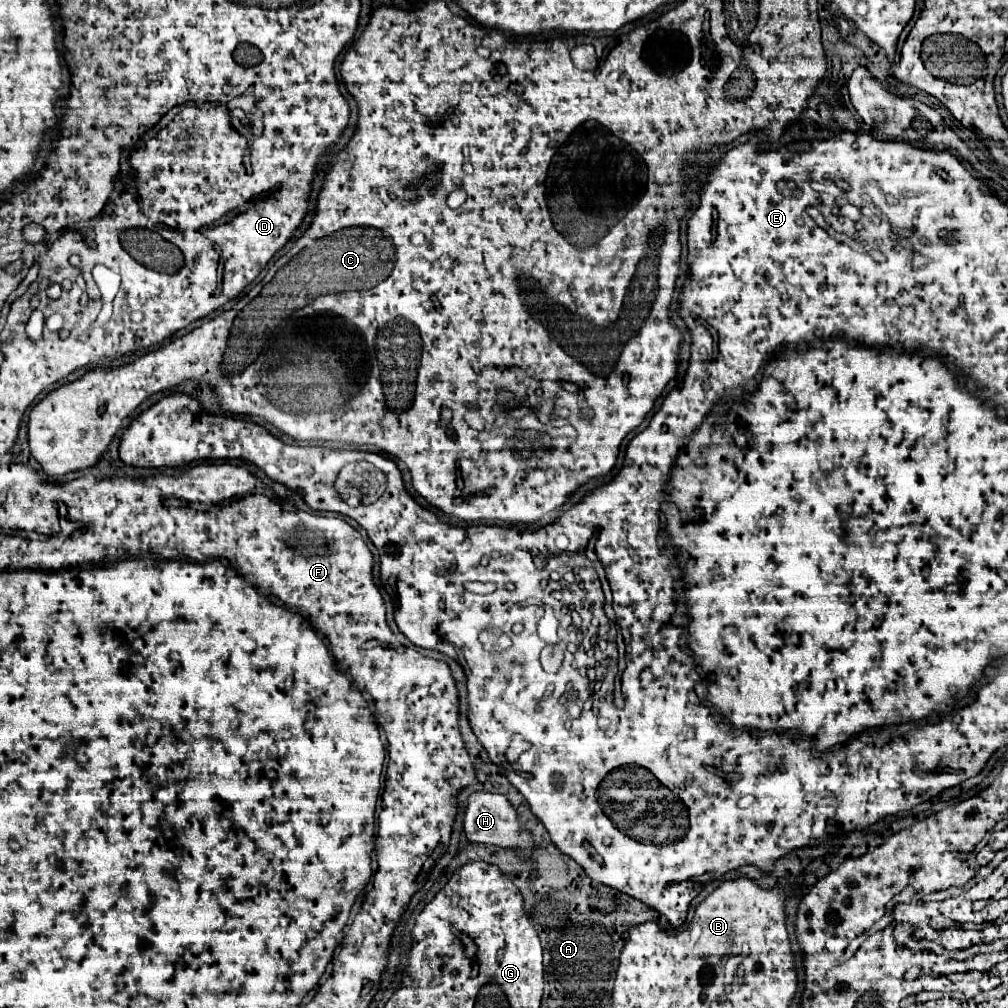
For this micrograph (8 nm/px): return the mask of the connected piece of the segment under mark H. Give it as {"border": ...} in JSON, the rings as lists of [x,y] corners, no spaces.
{"border":[[[473,791],[467,799],[467,807],[465,807],[465,819],[463,819],[463,829],[469,841],[475,843],[483,843],[483,845],[499,845],[499,847],[511,847],[517,849],[521,855],[529,855],[533,849],[533,839],[521,831],[519,821],[517,821],[517,813],[511,807],[511,803],[497,793],[489,793],[489,791]]]}

